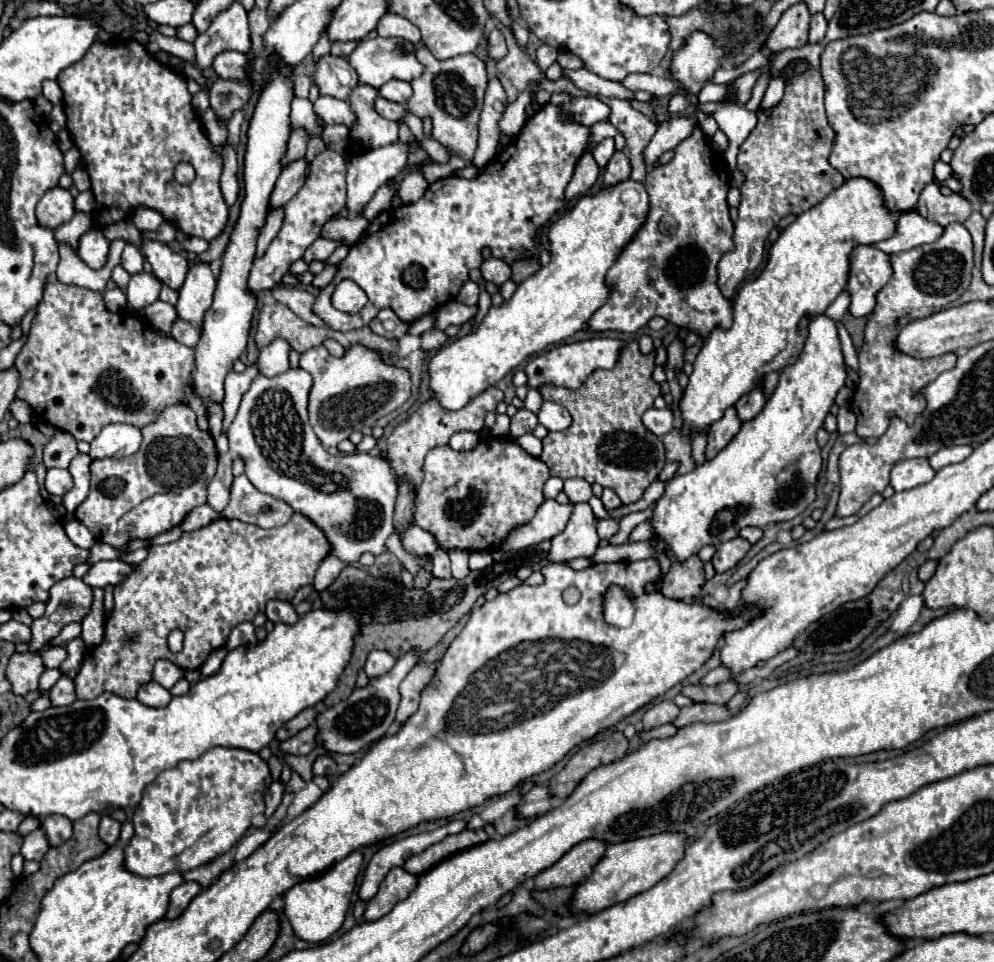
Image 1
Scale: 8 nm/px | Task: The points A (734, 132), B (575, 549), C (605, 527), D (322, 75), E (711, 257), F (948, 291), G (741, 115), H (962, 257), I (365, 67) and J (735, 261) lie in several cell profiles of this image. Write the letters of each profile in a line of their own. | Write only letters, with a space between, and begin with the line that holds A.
A G
B
C
D
E
F H
I
J

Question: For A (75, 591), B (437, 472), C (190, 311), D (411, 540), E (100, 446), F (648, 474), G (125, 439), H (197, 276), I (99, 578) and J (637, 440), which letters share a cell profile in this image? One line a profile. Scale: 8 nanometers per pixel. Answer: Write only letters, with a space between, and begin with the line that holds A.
A
B
C H
D
E G
F J
I

